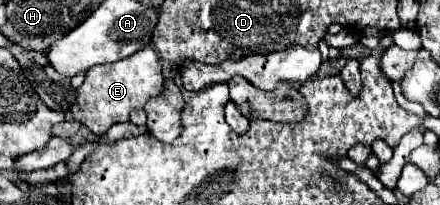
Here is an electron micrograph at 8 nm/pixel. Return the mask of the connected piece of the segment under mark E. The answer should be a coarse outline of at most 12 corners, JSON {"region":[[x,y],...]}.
{"region":[[153,44],[89,68],[71,106],[93,134],[163,90]]}

